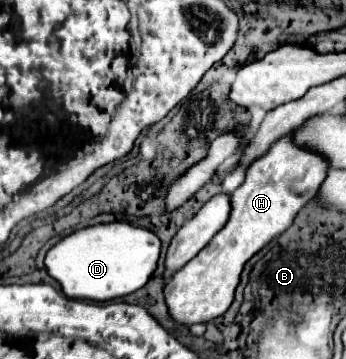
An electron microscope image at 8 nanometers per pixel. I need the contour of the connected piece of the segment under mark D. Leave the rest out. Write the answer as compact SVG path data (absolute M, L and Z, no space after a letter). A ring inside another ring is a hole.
M116 221L74 231L58 241L46 255L48 273L62 285L62 291L72 299L112 301L142 289L156 271L160 259L160 239L142 227Z

